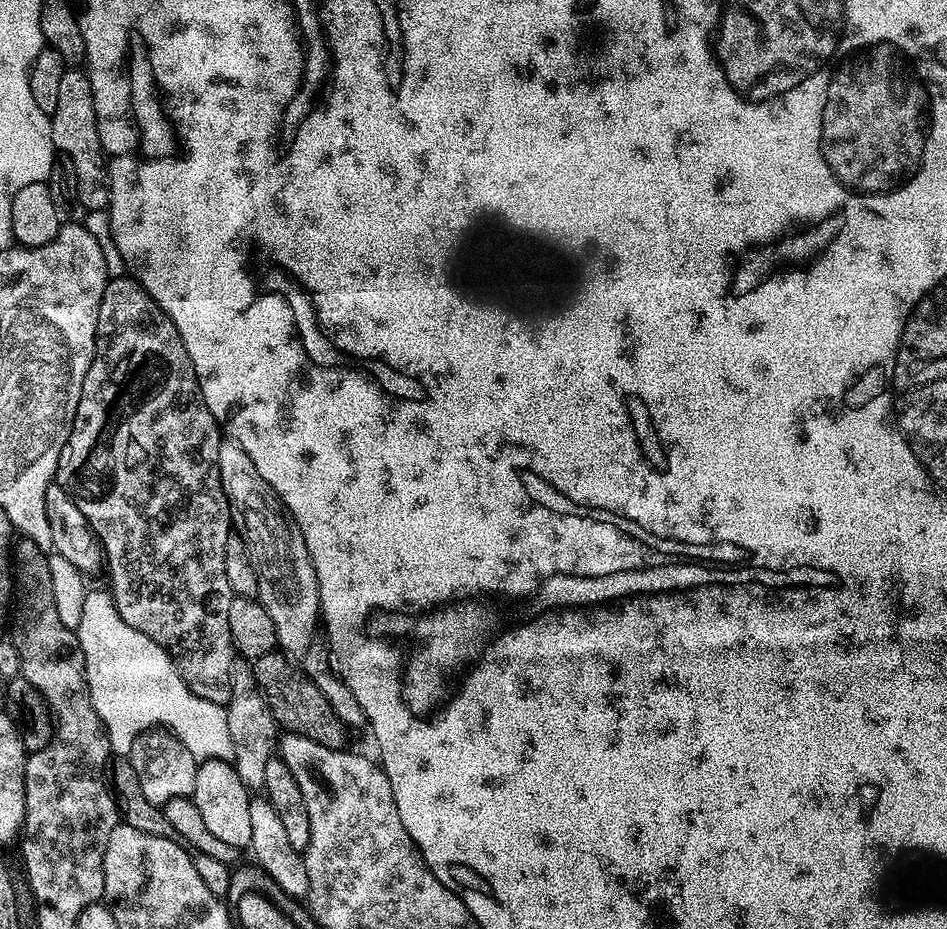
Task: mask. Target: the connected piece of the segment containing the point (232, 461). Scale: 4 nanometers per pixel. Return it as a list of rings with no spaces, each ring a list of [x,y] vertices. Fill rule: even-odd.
[[[221,443],[218,450],[218,470],[224,497],[228,499],[231,527],[243,542],[244,550],[250,558],[250,566],[258,577],[258,599],[266,614],[270,614],[270,622],[274,622],[279,651],[289,658],[303,658],[308,653],[308,647],[317,639],[318,625],[321,623],[318,582],[314,566],[310,562],[310,554],[306,550],[306,542],[292,517],[285,512],[279,496],[264,481],[262,474],[254,470],[254,462],[250,462],[250,458],[237,444]]]

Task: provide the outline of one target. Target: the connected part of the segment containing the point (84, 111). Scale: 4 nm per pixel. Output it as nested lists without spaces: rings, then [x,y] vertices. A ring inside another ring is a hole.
[[[72,66],[62,74],[58,93],[58,106],[50,113],[52,141],[57,153],[69,160],[78,178],[78,204],[82,209],[103,213],[108,206],[108,170],[104,147],[98,138],[98,126],[94,114],[94,94],[88,81],[87,71]]]

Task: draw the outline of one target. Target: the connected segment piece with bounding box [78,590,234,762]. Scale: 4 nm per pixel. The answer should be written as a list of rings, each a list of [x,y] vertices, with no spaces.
[[[85,591],[82,606],[82,622],[78,629],[82,654],[84,655],[84,676],[88,679],[88,689],[94,710],[104,723],[104,733],[108,736],[108,746],[113,753],[131,753],[134,742],[143,732],[164,729],[180,739],[194,754],[197,762],[206,760],[231,761],[234,754],[234,742],[230,738],[227,711],[214,702],[206,702],[206,698],[198,698],[187,686],[176,663],[172,661],[167,650],[158,642],[154,642],[142,630],[134,630],[134,626],[126,626],[118,614],[112,601],[112,593]]]

